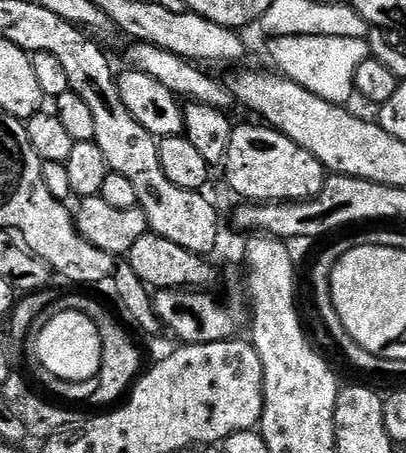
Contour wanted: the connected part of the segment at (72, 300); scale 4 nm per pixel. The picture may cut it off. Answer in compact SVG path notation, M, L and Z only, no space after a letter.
M79 294L83 295L61 295L60 297L56 297L52 302L55 304L55 307L67 307L70 311L86 312L87 316L97 325L97 329L101 333L103 360L101 361L101 369L98 375L92 380L89 393L94 406L99 406L99 409L107 409L112 405L118 404L130 392L133 384L144 370L145 362L143 363L143 355L139 352L138 345L131 340L130 333L122 327L124 324L117 318L116 312L110 306L107 308L105 304L98 303L91 296L94 294Z

